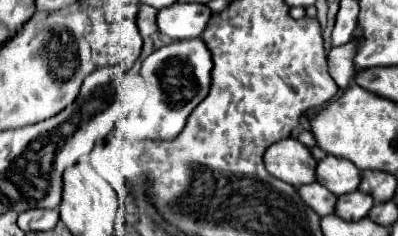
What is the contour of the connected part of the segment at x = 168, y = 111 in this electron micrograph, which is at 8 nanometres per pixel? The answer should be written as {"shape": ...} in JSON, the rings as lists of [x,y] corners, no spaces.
{"shape":[[[202,38],[178,40],[154,50],[142,62],[142,68],[140,68],[140,74],[148,86],[148,98],[144,100],[136,116],[124,120],[122,126],[126,136],[132,140],[176,138],[184,130],[190,112],[208,96],[210,70],[212,70],[212,58]]]}

